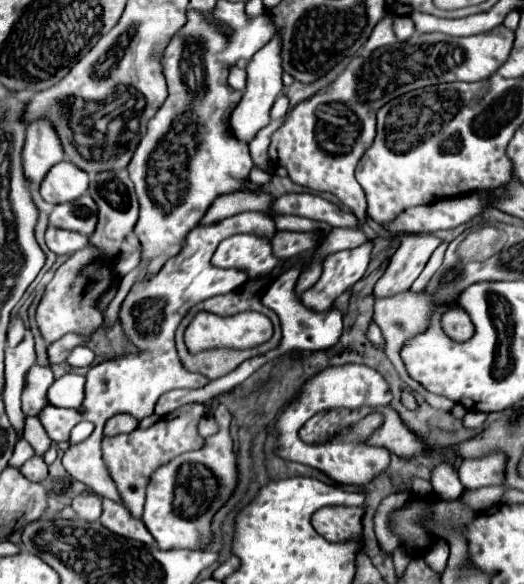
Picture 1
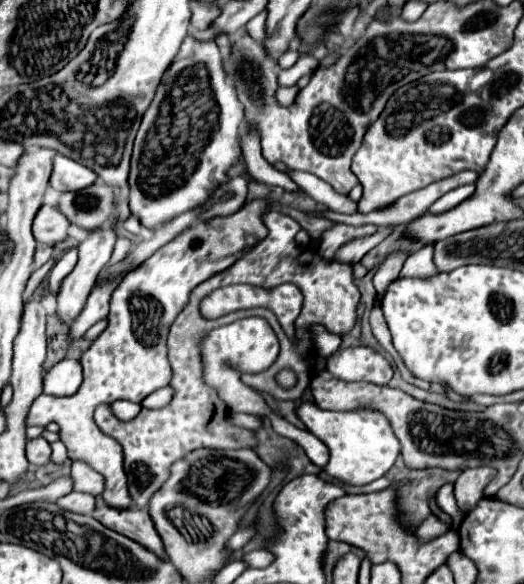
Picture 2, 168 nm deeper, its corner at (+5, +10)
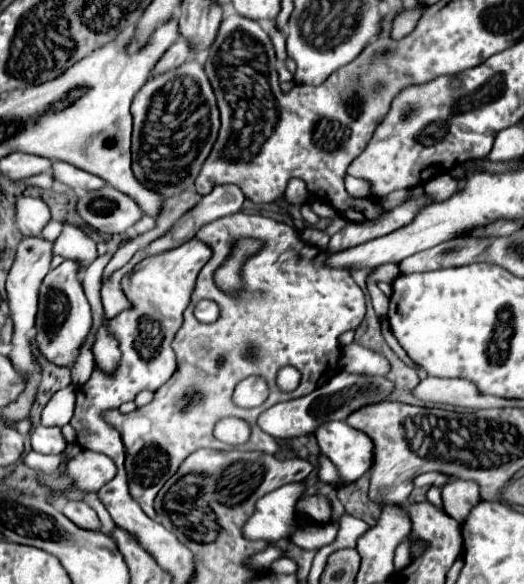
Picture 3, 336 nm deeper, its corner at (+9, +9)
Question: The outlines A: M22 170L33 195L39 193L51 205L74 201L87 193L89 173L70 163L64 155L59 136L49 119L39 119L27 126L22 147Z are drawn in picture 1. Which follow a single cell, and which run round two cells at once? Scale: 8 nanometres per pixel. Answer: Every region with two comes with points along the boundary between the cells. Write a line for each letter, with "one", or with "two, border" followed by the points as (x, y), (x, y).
A: two, border (65, 159), (56, 163), (47, 172), (39, 185), (39, 192)

